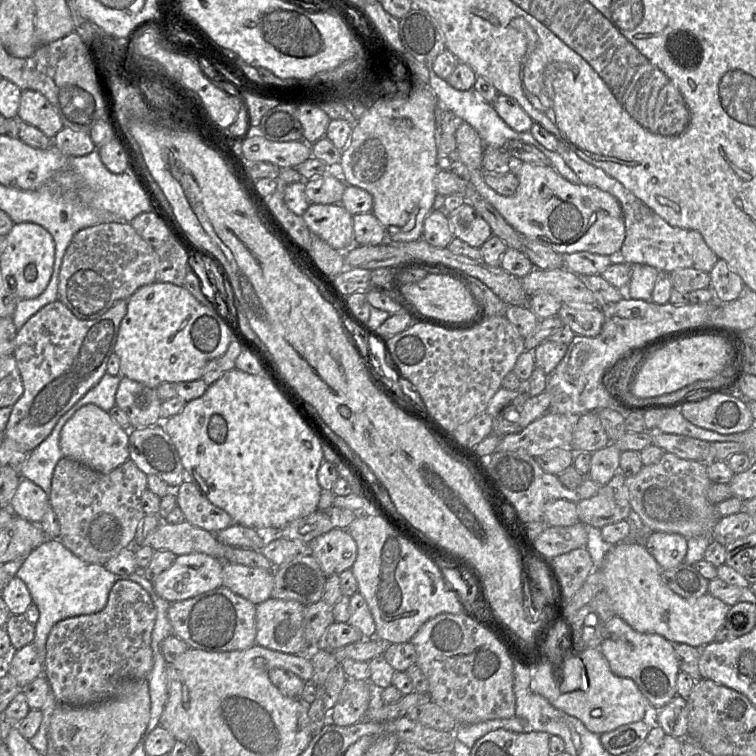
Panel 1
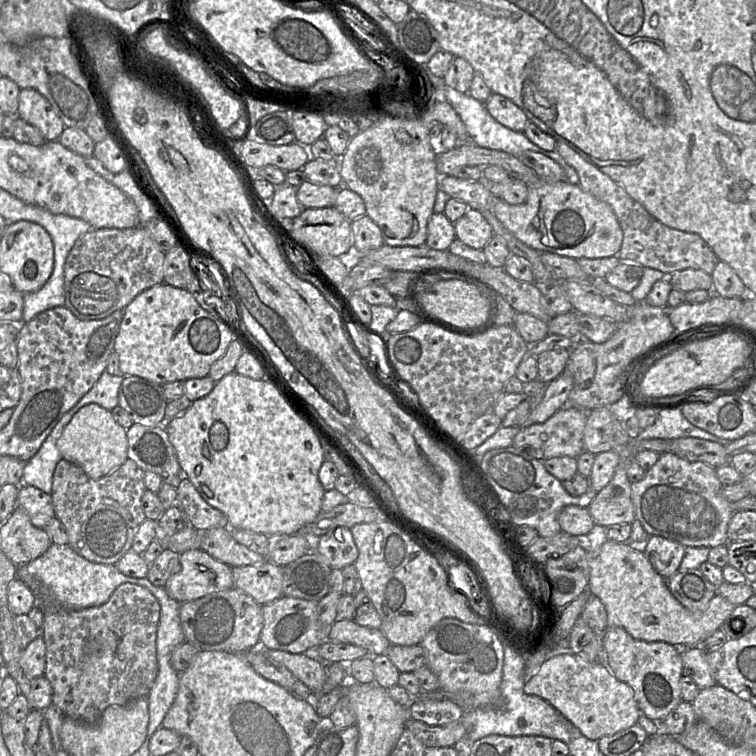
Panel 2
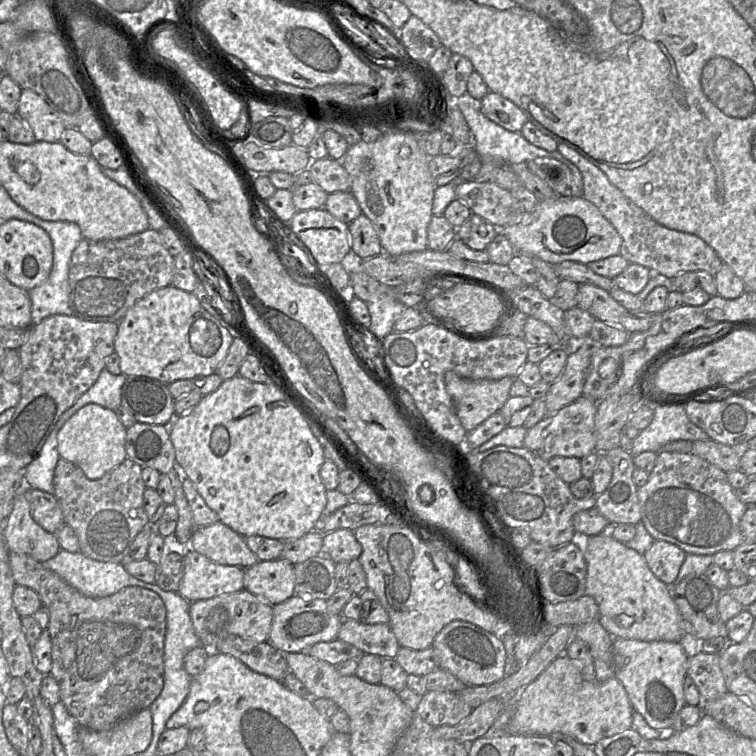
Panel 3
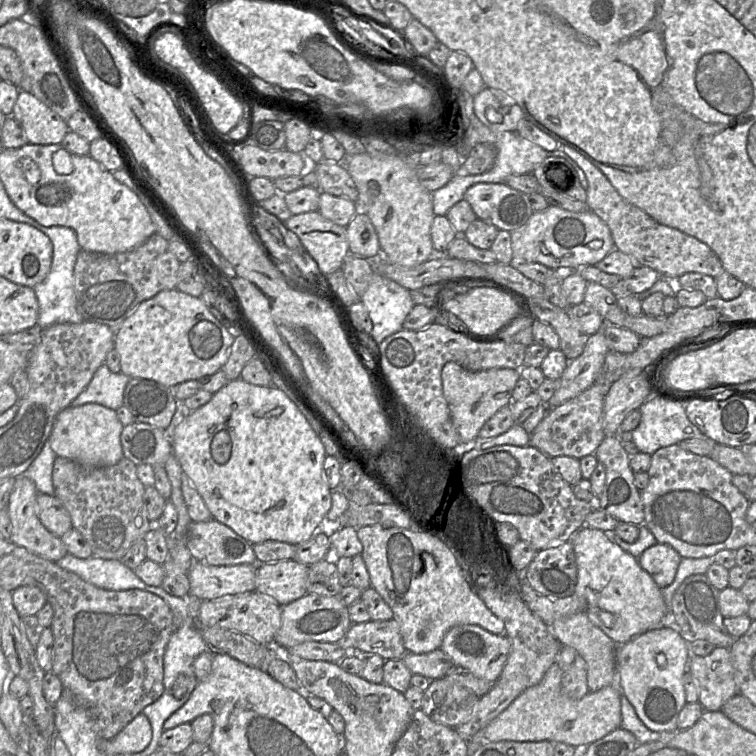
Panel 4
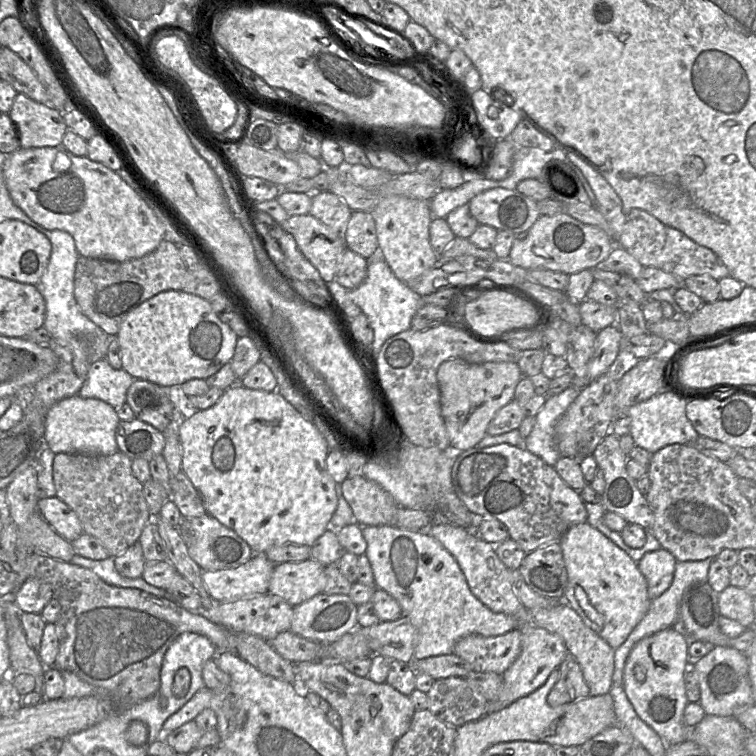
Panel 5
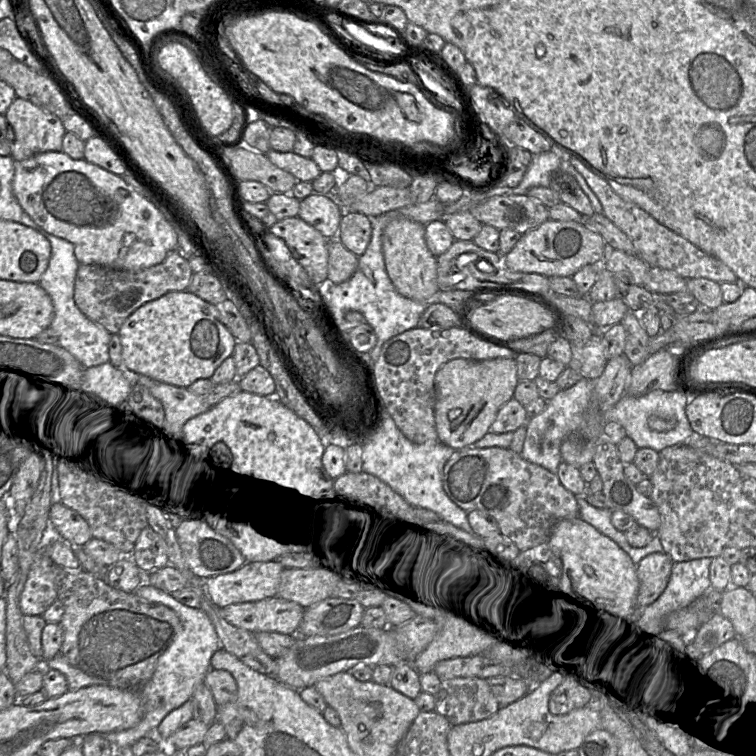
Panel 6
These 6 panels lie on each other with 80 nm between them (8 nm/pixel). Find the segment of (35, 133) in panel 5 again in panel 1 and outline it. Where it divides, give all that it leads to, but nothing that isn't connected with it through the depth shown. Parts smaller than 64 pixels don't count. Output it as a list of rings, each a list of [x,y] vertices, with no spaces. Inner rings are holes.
[[[21,91],[18,119],[37,127],[51,139],[63,128],[53,105],[38,91]]]

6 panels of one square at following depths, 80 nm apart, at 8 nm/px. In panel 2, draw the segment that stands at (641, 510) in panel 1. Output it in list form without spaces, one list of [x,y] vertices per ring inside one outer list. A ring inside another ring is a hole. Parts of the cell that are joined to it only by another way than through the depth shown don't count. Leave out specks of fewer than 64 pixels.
[[[672,452],[659,453],[658,460],[644,477],[631,484],[635,520],[640,521],[649,536],[661,536],[684,547],[727,545],[727,528],[735,511],[733,502],[723,497],[721,489],[722,484],[712,466],[689,461]]]

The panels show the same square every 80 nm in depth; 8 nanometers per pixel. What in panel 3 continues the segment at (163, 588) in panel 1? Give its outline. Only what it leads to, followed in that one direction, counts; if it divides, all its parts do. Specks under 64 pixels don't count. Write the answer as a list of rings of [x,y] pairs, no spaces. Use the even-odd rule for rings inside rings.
[[[187,548],[184,555],[184,576],[178,593],[190,603],[244,588],[245,569],[213,562],[205,555]]]

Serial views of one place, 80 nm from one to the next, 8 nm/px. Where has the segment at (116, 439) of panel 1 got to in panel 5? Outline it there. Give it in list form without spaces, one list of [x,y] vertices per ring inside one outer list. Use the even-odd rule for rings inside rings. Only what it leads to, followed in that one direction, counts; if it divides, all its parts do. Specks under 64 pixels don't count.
[[[78,394],[66,397],[49,408],[45,417],[46,445],[55,453],[82,453],[89,455],[111,455],[118,449],[116,430],[120,419],[117,410],[103,400],[82,398]]]

